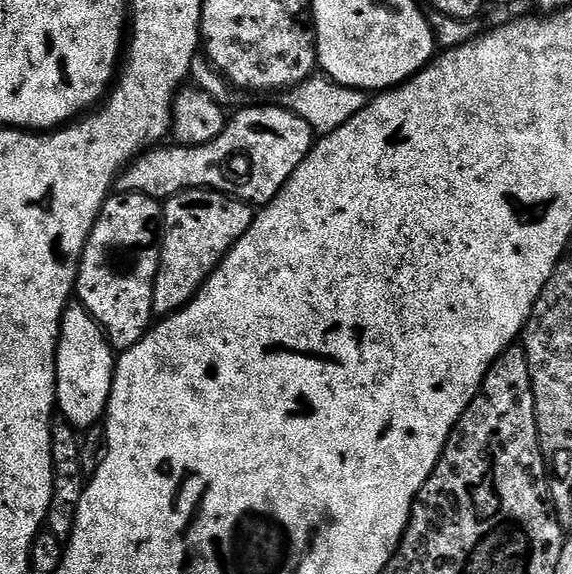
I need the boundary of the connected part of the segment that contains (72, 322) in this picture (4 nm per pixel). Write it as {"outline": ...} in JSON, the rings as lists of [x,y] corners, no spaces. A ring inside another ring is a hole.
{"outline":[[[77,302],[67,304],[62,314],[56,354],[56,408],[61,419],[67,420],[76,430],[85,430],[95,427],[105,417],[106,407],[110,405],[115,363],[115,349],[110,347],[102,327],[94,321],[92,314],[88,314],[88,310]]]}

